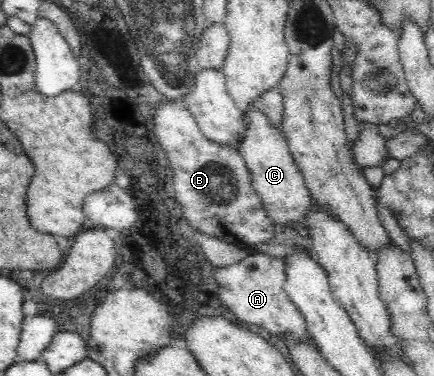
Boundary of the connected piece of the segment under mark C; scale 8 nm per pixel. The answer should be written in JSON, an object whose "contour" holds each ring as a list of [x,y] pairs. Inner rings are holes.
{"contour":[[[257,103],[249,104],[247,112],[241,112],[245,123],[245,134],[239,140],[238,153],[245,161],[251,175],[251,183],[255,193],[263,200],[263,206],[273,222],[301,222],[301,216],[306,216],[311,208],[309,189],[303,183],[303,175],[289,152],[287,141],[282,131],[269,122],[268,116],[259,110]]]}

